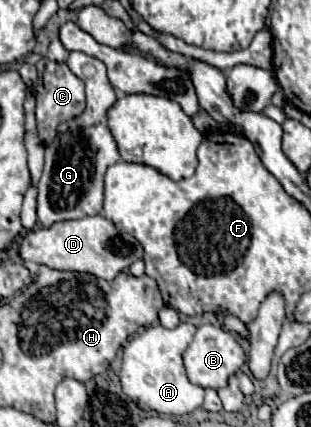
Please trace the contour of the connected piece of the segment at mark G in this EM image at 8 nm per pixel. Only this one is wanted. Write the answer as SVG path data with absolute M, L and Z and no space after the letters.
M69 52L67 60L69 70L85 82L87 106L83 114L61 122L57 126L57 136L51 144L45 146L45 166L43 176L37 184L37 216L41 226L49 228L57 220L65 218L83 218L93 216L103 210L103 176L105 170L119 162L117 144L107 128L105 112L115 102L115 90L109 84L105 64L83 52Z

